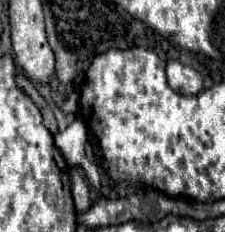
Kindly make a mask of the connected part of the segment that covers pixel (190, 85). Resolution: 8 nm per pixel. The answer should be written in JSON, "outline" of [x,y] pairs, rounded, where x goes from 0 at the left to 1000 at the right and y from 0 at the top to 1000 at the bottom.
{"outline":[[[760,259],[760,267],[742,267],[733,319],[742,319],[742,353],[751,353],[751,371],[760,371],[787,405],[858,414],[858,405],[876,405],[876,397],[902,388],[902,353],[893,353],[884,310],[858,302],[849,284],[804,276],[796,259]]]}

